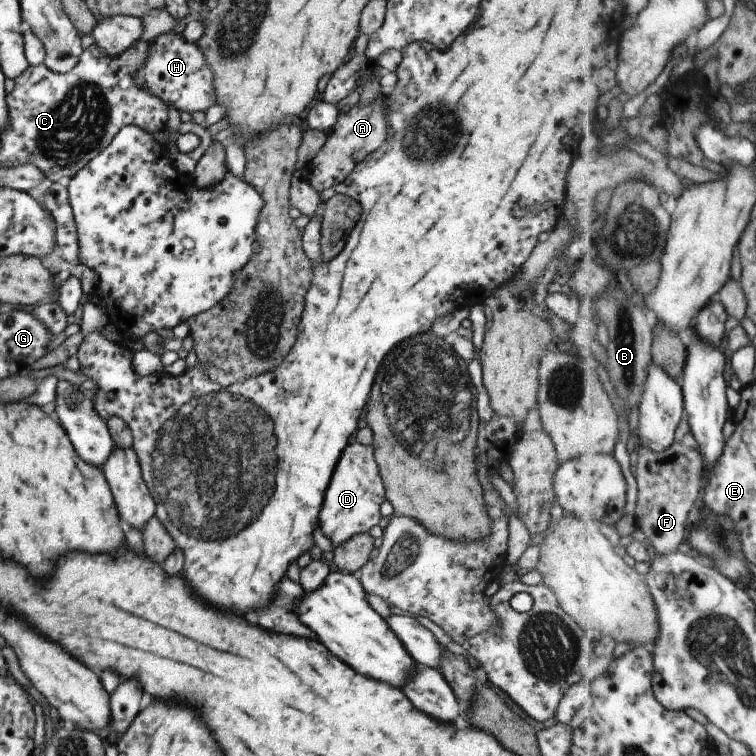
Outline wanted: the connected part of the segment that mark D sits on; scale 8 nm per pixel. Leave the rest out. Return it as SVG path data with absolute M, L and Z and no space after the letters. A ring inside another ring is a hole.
M349 444L343 450L327 486L319 512L318 527L331 541L332 548L337 547L351 536L368 533L372 526L377 525L381 518L379 507L384 500L384 487L374 460L373 448L363 444Z

